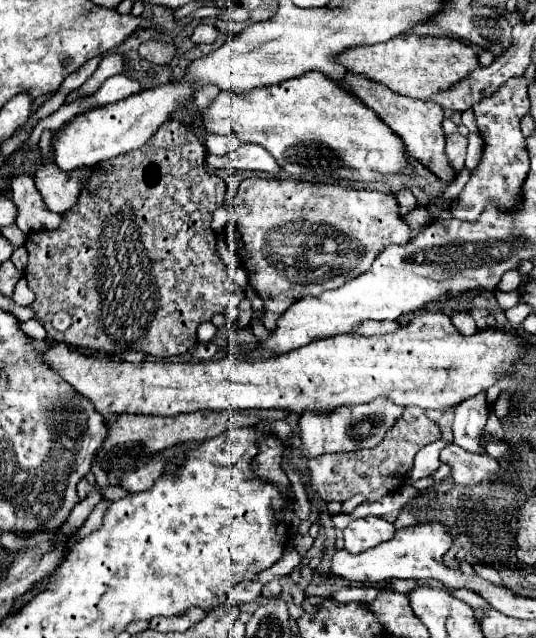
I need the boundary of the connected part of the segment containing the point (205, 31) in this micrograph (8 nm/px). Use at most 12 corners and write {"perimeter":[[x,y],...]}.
{"perimeter":[[197,25],[191,41],[213,43],[217,29],[213,25]]}

